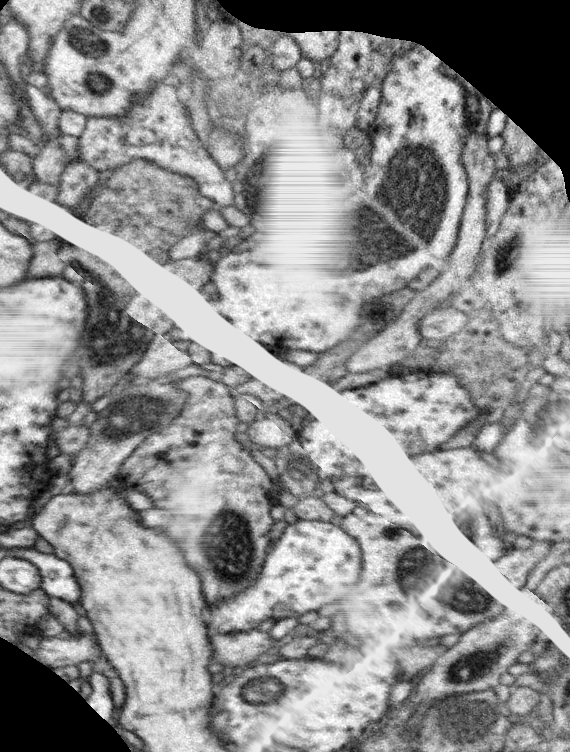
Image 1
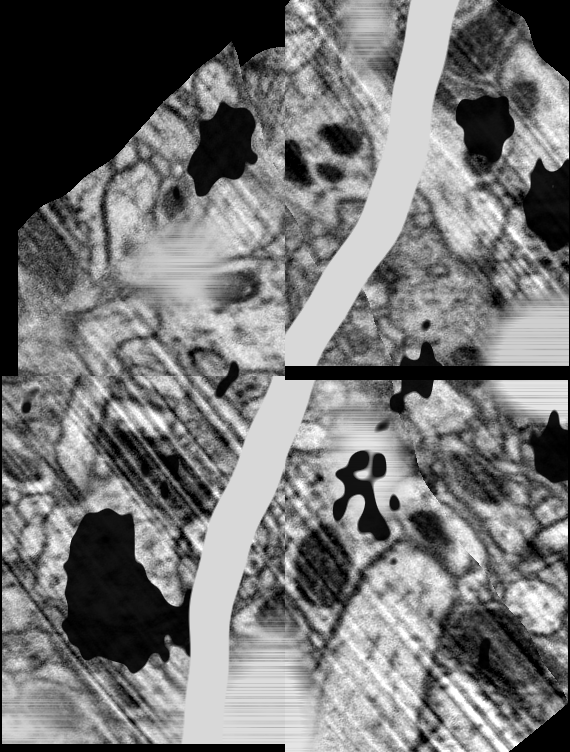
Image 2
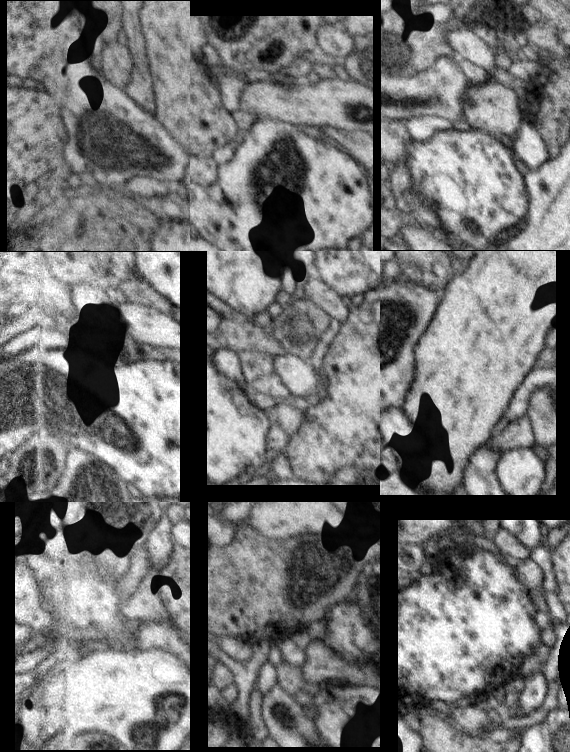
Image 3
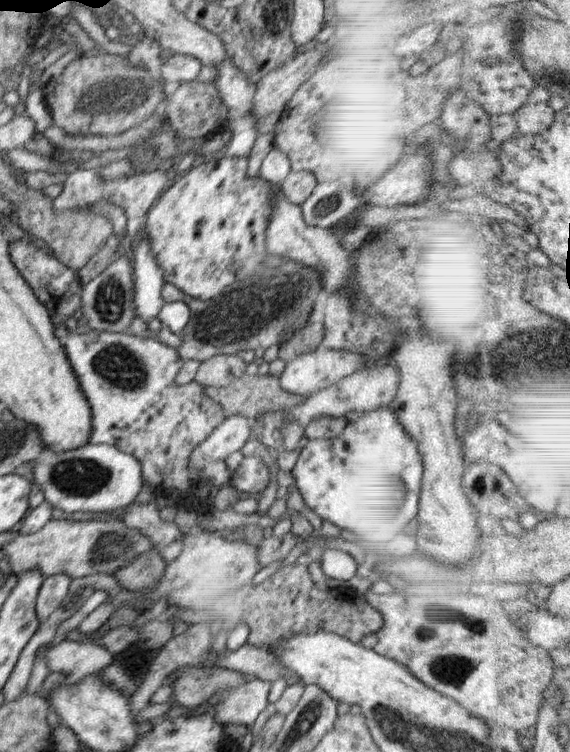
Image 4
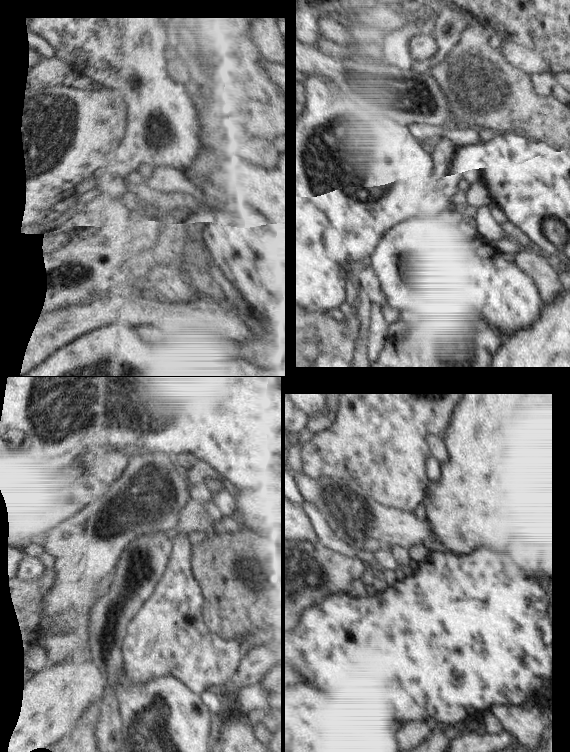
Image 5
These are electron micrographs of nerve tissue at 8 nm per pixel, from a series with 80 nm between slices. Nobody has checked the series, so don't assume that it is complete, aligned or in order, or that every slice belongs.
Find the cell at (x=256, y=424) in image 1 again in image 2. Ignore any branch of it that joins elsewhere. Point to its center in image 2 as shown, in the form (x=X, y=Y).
(x=310, y=437)

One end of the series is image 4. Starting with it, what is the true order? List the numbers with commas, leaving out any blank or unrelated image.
4, 2, 3, 1, 5

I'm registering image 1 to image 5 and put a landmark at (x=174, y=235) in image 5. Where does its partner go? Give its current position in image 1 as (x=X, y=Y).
(x=487, y=352)

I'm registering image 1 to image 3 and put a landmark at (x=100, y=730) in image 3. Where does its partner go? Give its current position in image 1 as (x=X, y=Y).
(x=122, y=21)

